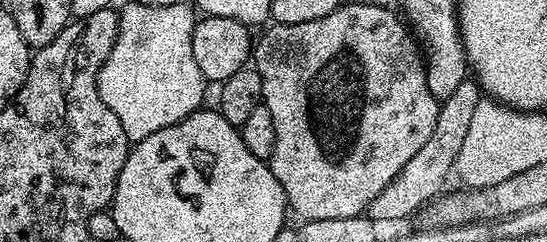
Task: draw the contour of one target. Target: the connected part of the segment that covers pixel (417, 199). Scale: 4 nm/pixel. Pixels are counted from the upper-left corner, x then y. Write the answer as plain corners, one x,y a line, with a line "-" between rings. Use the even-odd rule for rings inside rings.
467,78
448,99
441,101
438,120
430,139
411,157
410,163
402,168
399,176
371,202
368,214
373,221
383,224
402,220
430,201
443,188
448,176
450,178
453,173
454,164
468,132
468,125
481,99
479,83
475,79

